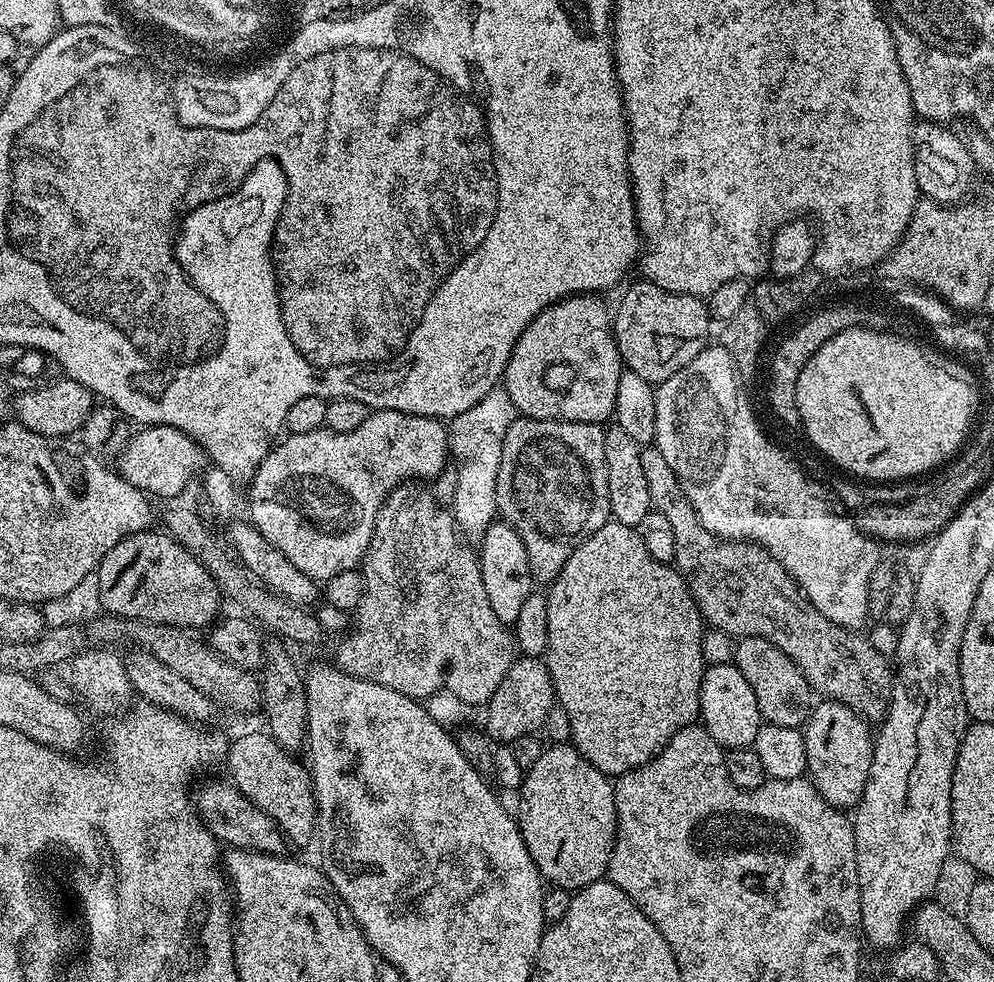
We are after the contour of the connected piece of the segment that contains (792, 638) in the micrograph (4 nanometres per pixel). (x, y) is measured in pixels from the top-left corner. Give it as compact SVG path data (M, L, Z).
M644 446L640 449L640 457L653 509L666 514L674 533L674 567L684 577L701 617L711 627L721 628L727 636L761 636L774 642L774 646L781 648L800 667L813 693L850 706L850 710L854 710L869 722L883 721L888 715L888 707L892 701L893 661L889 657L888 661L866 637L860 636L864 634L851 628L844 628L838 622L830 622L826 614L822 614L809 602L803 590L796 585L795 578L761 544L742 540L721 540L720 537L713 536L710 530L703 528L670 462L666 462L662 455L662 450L655 446Z

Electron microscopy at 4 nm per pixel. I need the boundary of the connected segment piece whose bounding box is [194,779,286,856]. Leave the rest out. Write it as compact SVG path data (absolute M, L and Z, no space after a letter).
M224 780L195 789L194 807L200 813L200 821L221 845L228 848L251 848L254 852L265 852L271 856L281 855L285 851L286 837L280 827L253 800L240 793L235 784Z

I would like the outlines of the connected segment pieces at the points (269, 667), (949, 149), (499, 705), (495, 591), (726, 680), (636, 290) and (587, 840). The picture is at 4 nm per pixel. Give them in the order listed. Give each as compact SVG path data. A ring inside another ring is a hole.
M272 634L262 644L262 713L268 719L267 731L281 748L296 754L305 747L308 735L308 699L304 672L296 660L288 656L289 645Z
M916 122L912 125L912 145L914 146L915 187L921 197L939 204L955 205L963 201L972 188L972 175L977 175L975 162L971 160L965 137L947 132L947 127L931 122Z
M520 656L513 661L506 677L498 684L498 689L491 695L485 707L486 725L485 732L492 737L493 741L510 744L519 737L535 735L544 727L549 714L556 704L555 692L553 690L552 675L549 672L547 663L537 656Z
M503 522L492 523L484 531L484 535L479 537L478 544L480 573L482 586L486 586L486 598L490 598L490 606L503 624L515 625L522 605L534 591L534 577L530 570L526 546L522 546L522 538L518 538L516 531Z
M735 663L709 664L705 667L700 687L699 719L714 742L718 742L725 750L755 745L762 723L758 702L754 698L754 690L750 690L750 682L742 678Z
M647 278L641 281L625 290L620 305L614 308L611 325L623 367L655 386L678 374L682 366L694 362L696 355L709 347L710 313L701 297L659 288Z
M553 743L551 746L545 747L542 758L538 758L538 762L534 762L534 766L525 771L523 784L518 789L518 796L520 796L520 812L518 811L520 833L534 858L536 869L549 885L575 890L585 888L587 884L593 884L595 880L605 879L608 863L612 857L612 848L616 845L616 793L613 781L609 777L597 770L571 743Z

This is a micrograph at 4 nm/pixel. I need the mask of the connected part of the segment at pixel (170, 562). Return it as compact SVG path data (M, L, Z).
M156 531L128 536L104 555L100 567L94 572L96 588L100 591L99 607L116 617L167 624L185 630L207 629L215 625L221 615L220 587L177 540L163 531Z

